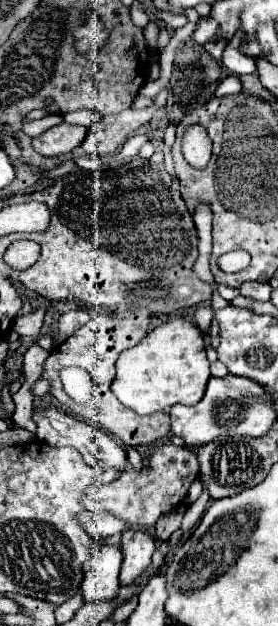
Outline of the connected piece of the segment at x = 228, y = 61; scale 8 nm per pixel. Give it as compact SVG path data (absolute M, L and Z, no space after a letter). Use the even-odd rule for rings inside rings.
M238 32L225 48L222 56L224 68L237 75L257 74L255 59L242 54L238 48L242 32Z

